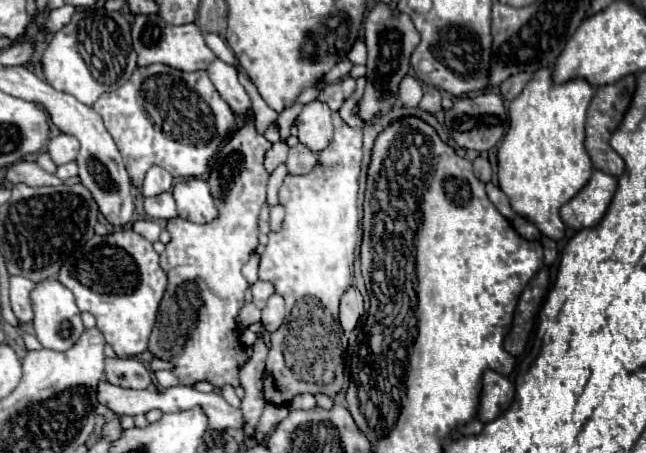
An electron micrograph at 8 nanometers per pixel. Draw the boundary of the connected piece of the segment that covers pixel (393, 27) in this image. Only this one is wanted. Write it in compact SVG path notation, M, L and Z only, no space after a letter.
M378 2L364 22L364 44L368 48L366 62L366 88L358 100L358 116L374 120L380 114L390 112L398 104L398 84L410 70L410 56L420 42L420 34L408 14Z

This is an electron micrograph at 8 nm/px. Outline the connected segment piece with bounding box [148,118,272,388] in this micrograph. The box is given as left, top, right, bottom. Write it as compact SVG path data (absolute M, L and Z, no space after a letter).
M248 118L246 124L230 134L224 146L216 154L216 162L208 176L208 186L214 196L218 216L208 224L192 224L182 218L168 220L166 230L172 240L166 244L164 254L160 254L160 266L168 274L168 290L160 304L158 322L152 330L148 350L158 358L168 358L176 364L174 374L180 378L180 384L190 386L200 380L208 380L214 386L222 388L224 384L238 386L240 366L246 362L246 348L240 340L238 328L238 310L244 304L244 292L248 288L246 278L242 276L242 266L258 246L258 214L266 202L266 182L268 172L264 168L264 156L272 144L260 134L254 126L254 120Z

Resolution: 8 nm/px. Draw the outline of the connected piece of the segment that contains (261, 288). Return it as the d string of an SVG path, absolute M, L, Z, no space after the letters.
M256 280L252 284L252 302L262 310L266 306L266 300L274 294L274 284L272 282L264 282L264 280Z

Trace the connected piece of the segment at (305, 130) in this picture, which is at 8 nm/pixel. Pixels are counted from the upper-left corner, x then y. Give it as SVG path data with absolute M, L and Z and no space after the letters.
M314 100L302 108L294 126L298 128L298 140L312 152L320 152L332 140L332 110L328 104Z

